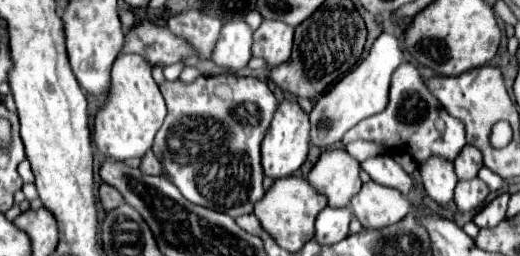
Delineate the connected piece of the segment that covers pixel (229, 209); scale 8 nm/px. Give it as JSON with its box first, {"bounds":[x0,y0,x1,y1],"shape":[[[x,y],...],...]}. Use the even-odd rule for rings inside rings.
{"bounds":[152,77,278,215],"shape":[[[198,77],[196,81],[184,85],[180,81],[166,81],[160,91],[168,105],[168,117],[154,139],[152,151],[162,155],[162,173],[170,179],[180,193],[196,205],[212,211],[232,215],[254,213],[254,205],[262,199],[262,165],[260,165],[260,143],[266,129],[278,109],[278,99],[266,81],[256,77]]]}

